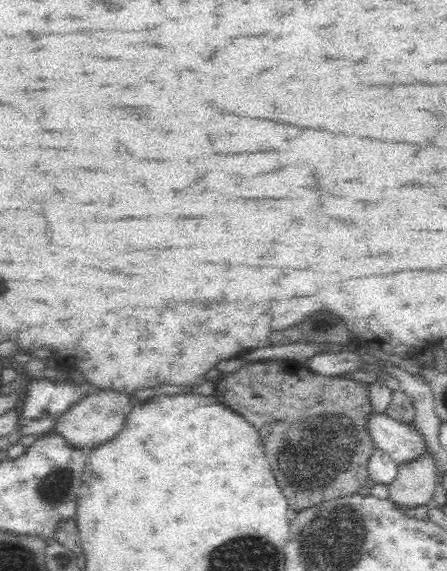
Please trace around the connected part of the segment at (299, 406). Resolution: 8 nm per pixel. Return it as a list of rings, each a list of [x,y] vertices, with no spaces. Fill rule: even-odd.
[[[273,357],[248,361],[233,373],[216,380],[213,395],[219,403],[241,415],[257,430],[273,473],[283,487],[283,493],[289,497],[290,509],[294,512],[319,505],[321,501],[331,501],[331,498],[359,493],[359,489],[371,484],[368,463],[378,448],[368,427],[372,415],[377,414],[370,398],[371,388],[372,384],[355,381],[348,374],[324,376],[314,373],[303,362]],[[329,385],[351,385],[351,392],[343,399],[332,398],[329,396]]]

